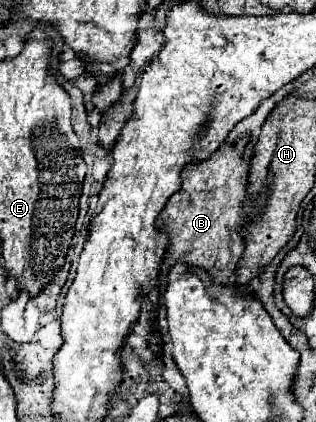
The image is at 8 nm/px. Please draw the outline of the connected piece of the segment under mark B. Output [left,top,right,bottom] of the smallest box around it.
[157,144,249,284]

